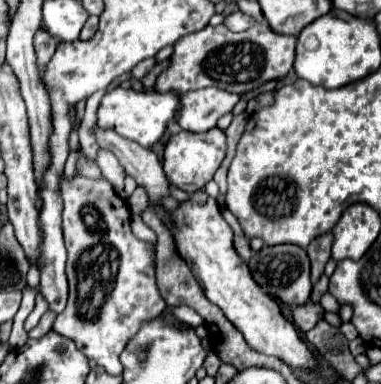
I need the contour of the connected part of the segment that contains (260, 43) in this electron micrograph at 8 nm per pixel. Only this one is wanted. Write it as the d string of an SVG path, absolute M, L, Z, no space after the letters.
M256 23L254 27L234 33L224 25L218 27L204 27L202 31L184 35L174 45L172 65L158 75L156 89L160 93L176 91L178 95L202 89L202 87L216 87L230 93L246 93L260 87L266 81L276 81L288 75L294 63L296 53L296 37L292 35L278 35L270 29L268 23Z

